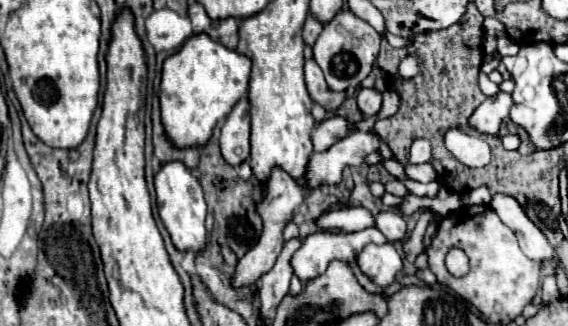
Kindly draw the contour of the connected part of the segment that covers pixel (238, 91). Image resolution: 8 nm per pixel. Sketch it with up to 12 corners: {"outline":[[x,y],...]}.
{"outline":[[206,34],[162,66],[176,148],[202,148],[246,96],[250,60]]}

